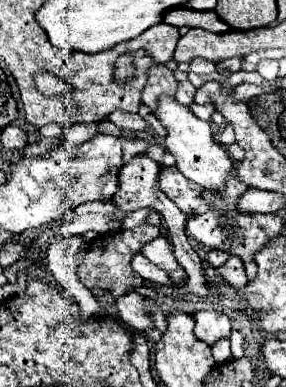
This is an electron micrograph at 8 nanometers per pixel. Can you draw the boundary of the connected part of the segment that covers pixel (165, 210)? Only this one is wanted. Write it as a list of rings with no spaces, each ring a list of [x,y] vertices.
[[[133,156],[129,164],[125,164],[121,170],[119,170],[119,190],[117,194],[113,196],[113,204],[123,210],[123,212],[135,212],[139,208],[153,208],[157,210],[163,220],[167,222],[167,228],[169,228],[169,234],[171,234],[171,242],[173,242],[173,252],[175,252],[175,258],[179,260],[179,264],[185,268],[187,272],[187,288],[189,292],[197,294],[197,296],[207,296],[209,294],[209,288],[205,284],[205,276],[203,276],[203,268],[201,268],[201,258],[197,256],[197,252],[191,248],[189,244],[189,238],[185,236],[185,222],[187,218],[183,216],[183,212],[175,206],[175,202],[171,202],[167,196],[163,196],[163,192],[159,192],[159,186],[157,186],[157,178],[159,178],[159,170],[161,166],[157,162],[153,162],[151,158],[145,158],[145,156]]]

